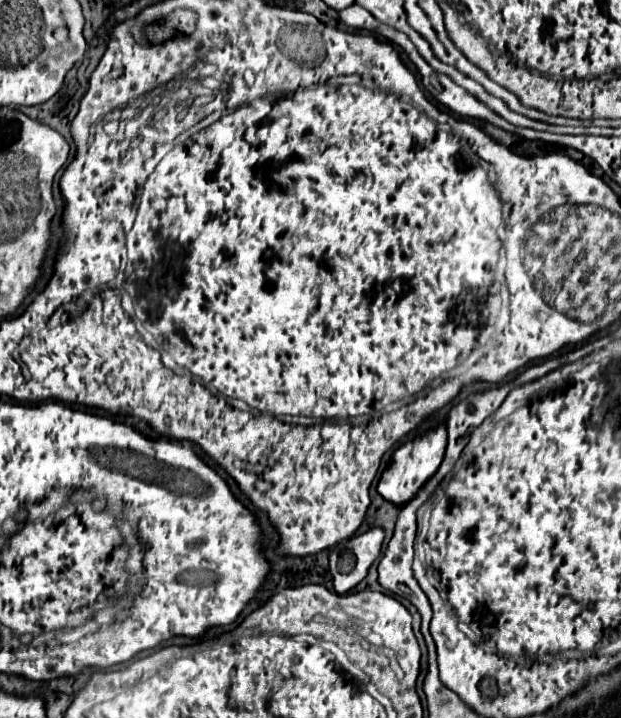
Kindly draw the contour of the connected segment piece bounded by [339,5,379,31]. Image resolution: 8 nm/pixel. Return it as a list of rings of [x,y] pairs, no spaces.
[[[351,5],[347,9],[343,9],[339,13],[339,19],[347,25],[347,27],[353,27],[353,29],[359,29],[359,31],[365,31],[365,23],[379,23],[371,13],[367,13],[363,7],[359,5]]]

